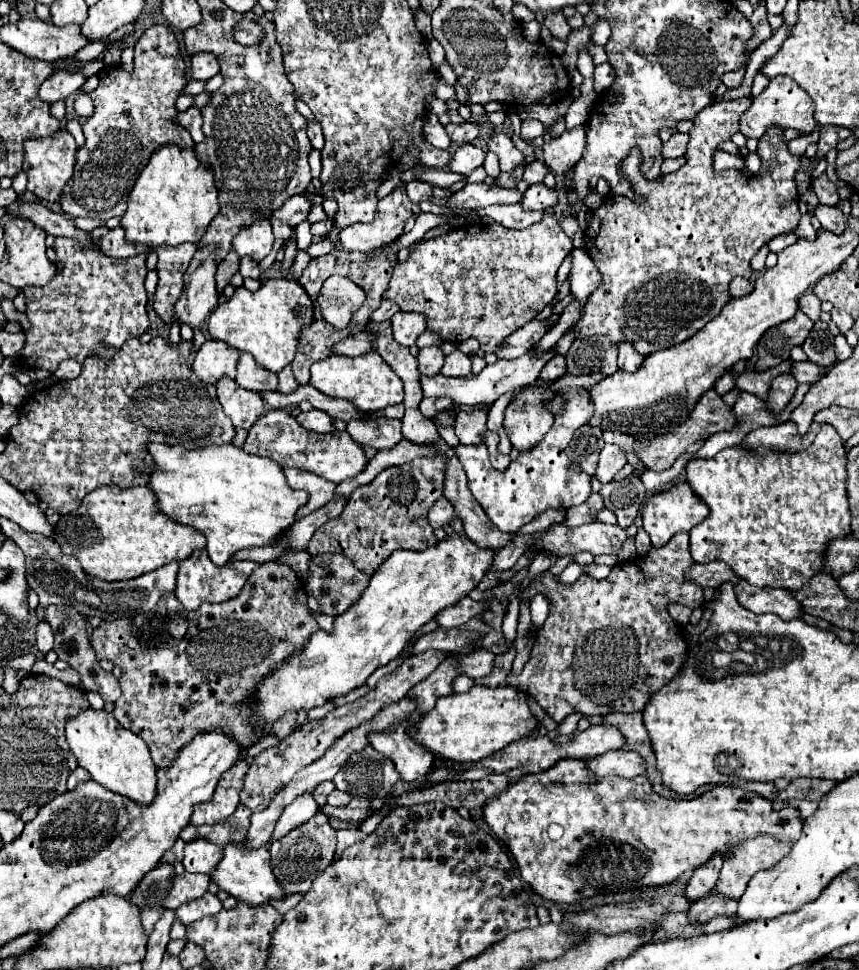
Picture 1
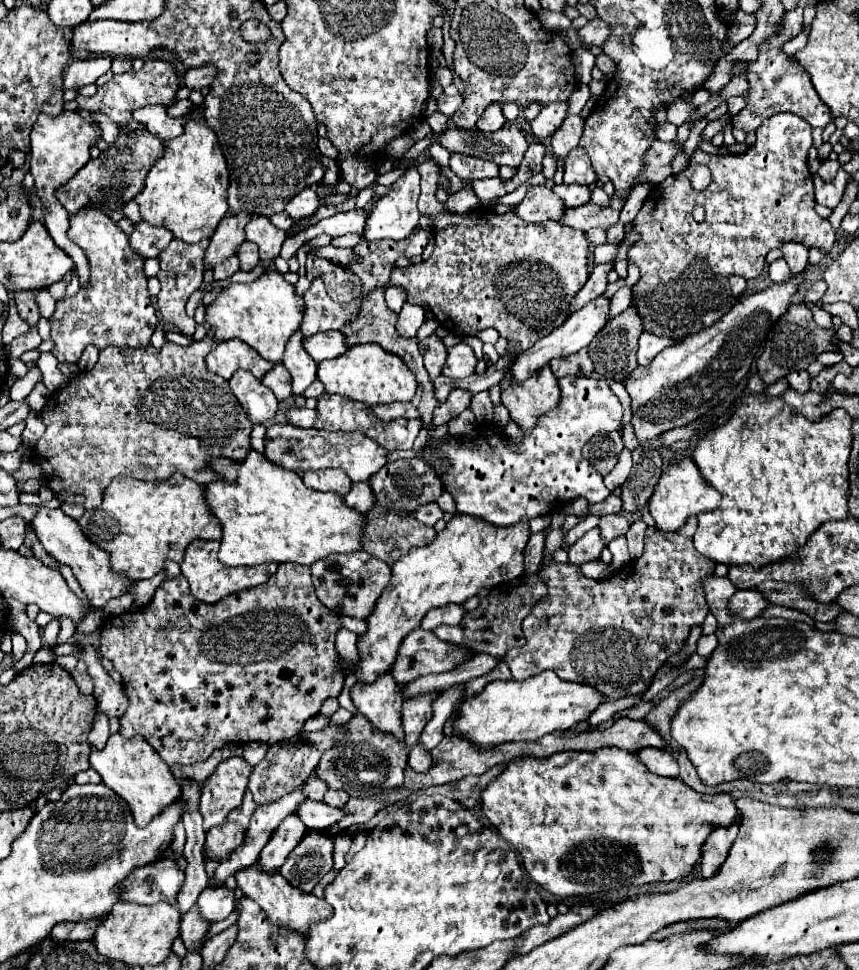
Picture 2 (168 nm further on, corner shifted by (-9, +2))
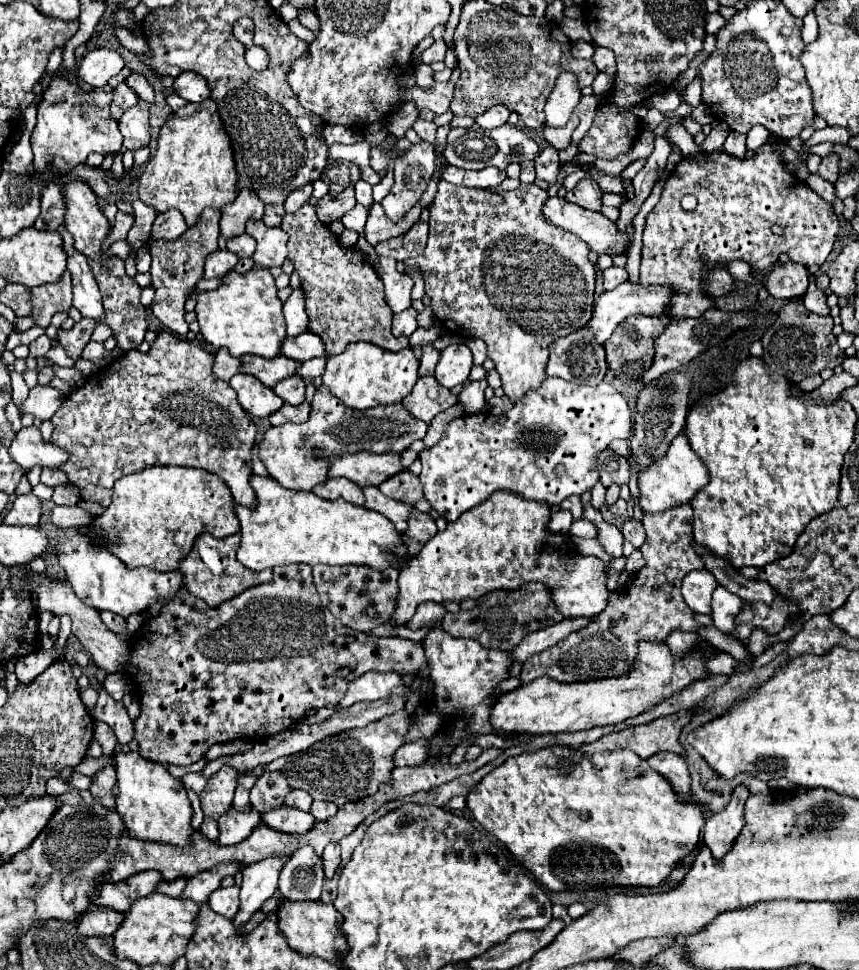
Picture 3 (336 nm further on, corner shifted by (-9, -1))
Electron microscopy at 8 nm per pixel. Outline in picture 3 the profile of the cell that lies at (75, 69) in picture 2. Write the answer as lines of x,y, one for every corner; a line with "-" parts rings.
108,48
90,50
80,58
78,76
92,88
100,88
108,84
112,76
116,76
124,68
124,60
118,52

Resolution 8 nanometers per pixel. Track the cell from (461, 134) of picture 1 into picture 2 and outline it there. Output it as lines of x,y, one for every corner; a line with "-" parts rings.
492,103
492,105
486,107
482,117
476,121
476,127
480,131
498,131
504,123
506,123
506,119
502,115
502,105
500,103

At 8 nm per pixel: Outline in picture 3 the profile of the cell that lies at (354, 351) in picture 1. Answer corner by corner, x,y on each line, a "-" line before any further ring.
304,332
296,338
286,338
282,342
282,354
292,360
310,360
310,358
326,358
326,346
314,332

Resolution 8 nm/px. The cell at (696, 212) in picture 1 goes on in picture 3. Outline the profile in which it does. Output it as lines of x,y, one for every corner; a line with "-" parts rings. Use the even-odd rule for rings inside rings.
770,134
766,144
762,144
752,158
734,158
726,152
700,152
696,158
682,158
678,166
670,172
660,202
646,216
646,226
642,234
642,264
640,272
644,272
644,286
670,286
672,298
666,306
662,318
666,322
680,322
686,318
698,318
706,310
716,308
716,298
706,292
706,276
712,268
724,268
734,260
742,260
750,264
752,270
768,270
780,254
788,254
792,262
800,262
804,266
822,266
832,252
836,234
838,234
838,216
832,206
808,188
798,176
794,176
780,154
780,144
786,144
782,138
-
684,196
696,196
698,206
692,212
686,212
680,206
-
772,226
780,226
784,230
782,236
772,232

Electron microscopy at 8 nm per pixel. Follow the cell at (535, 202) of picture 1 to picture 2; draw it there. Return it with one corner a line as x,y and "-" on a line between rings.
562,183
562,185
556,185
552,191
566,201
566,207
580,207
580,205
590,201
590,187
588,185

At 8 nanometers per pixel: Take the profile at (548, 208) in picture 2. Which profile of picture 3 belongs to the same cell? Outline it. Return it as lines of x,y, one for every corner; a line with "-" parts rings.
548,198
542,206
542,216
552,226
564,228
580,236
598,254
620,254
628,244
628,236
620,234
612,220
600,212
590,212
564,198

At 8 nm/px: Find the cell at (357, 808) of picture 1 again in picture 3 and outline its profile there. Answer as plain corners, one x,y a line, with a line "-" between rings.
282,806
278,810
270,810
262,814
262,822
274,830
282,830
288,834
304,834
306,830
314,828
316,820
310,812
292,808
292,806

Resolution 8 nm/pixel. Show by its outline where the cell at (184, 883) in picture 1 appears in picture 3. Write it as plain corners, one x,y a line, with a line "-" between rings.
146,870
120,882
102,884
94,892
90,892
90,896
96,906
106,906
116,912
126,912
126,908
130,908
134,900
152,894
154,890
158,890
162,882
164,882
162,874
158,874
156,870

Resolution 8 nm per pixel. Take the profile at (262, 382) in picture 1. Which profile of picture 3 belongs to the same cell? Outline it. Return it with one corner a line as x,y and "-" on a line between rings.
288,376
284,380
280,380
274,388
272,388
286,404
296,406
298,402
304,402
304,380
300,376

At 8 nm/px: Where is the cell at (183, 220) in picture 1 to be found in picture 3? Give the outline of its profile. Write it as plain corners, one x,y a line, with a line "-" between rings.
210,98
198,104
190,102
174,112
160,130
156,154
148,160
138,178
140,200
158,214
168,212
170,208
180,210
188,228
198,222
204,208
220,210
230,204
236,198
234,182
238,176
234,172
230,138
224,132
216,104

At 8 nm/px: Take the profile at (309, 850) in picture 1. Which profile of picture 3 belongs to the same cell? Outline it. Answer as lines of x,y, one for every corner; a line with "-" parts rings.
302,846
284,864
278,890
290,900
318,900
324,880
322,858
314,852
314,848

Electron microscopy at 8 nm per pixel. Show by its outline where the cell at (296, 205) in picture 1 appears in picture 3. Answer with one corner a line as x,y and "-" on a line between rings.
306,184
306,188
298,188
298,192
292,192
286,202
284,202
284,210
286,212
298,212
312,196
312,186

